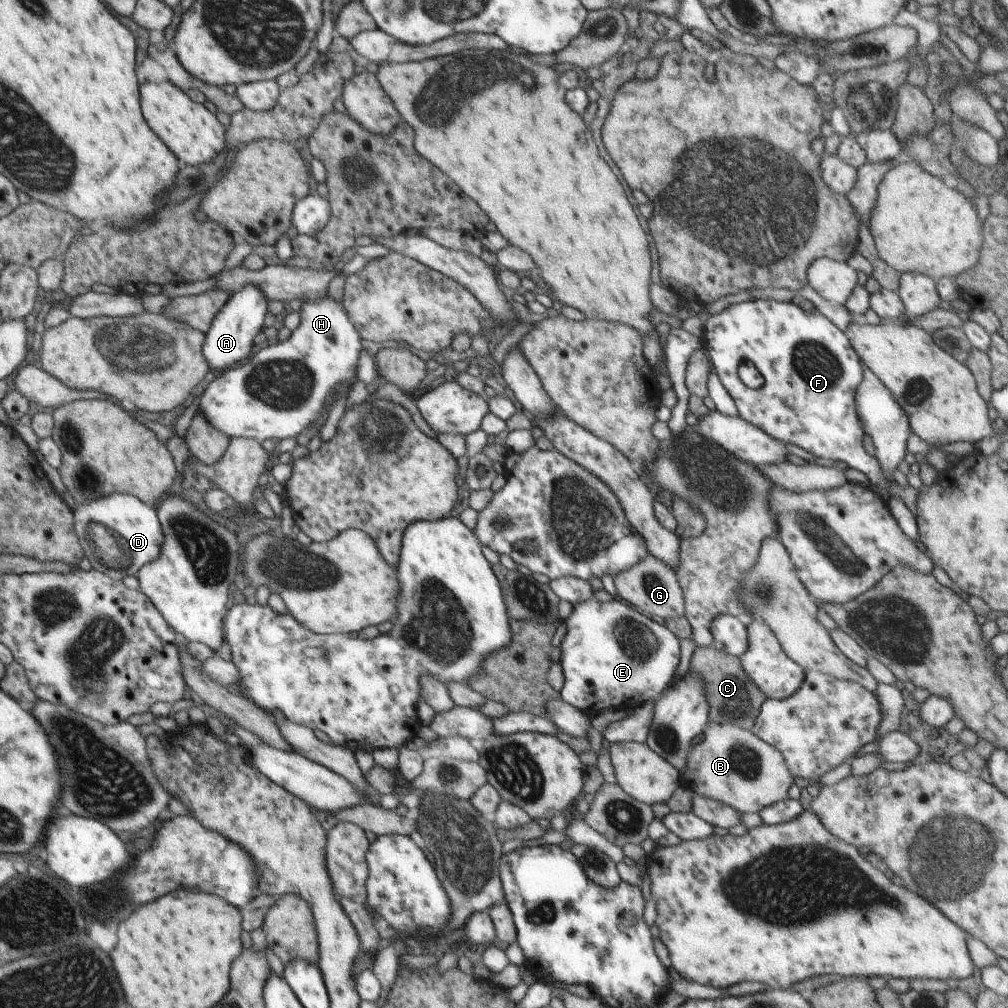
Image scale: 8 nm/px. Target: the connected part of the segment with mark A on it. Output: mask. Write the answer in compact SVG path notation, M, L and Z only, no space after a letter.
M248 284L230 296L226 305L211 323L210 330L205 333L203 356L212 371L226 371L226 368L230 369L238 365L238 362L242 362L244 358L251 355L254 340L264 330L262 325L268 312L267 302L268 298L254 284Z

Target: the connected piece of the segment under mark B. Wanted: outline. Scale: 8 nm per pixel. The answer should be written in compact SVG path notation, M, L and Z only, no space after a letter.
M711 722L703 733L700 744L694 746L686 762L688 772L681 776L683 785L695 795L730 805L742 815L758 813L788 798L794 778L774 746L757 738L751 730L729 723Z

